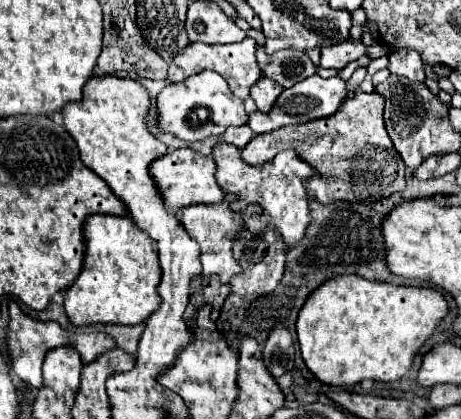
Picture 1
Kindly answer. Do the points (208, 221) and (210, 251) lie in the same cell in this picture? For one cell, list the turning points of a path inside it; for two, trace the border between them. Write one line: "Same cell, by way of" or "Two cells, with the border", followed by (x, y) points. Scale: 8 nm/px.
Same cell, by way of (215, 236)

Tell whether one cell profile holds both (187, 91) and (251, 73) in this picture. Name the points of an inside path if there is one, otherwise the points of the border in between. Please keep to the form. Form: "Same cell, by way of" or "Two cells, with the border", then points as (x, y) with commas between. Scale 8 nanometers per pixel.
Two cells, with the border (167, 83), (182, 83), (189, 77), (206, 70), (216, 71), (227, 80), (233, 95), (244, 101)

